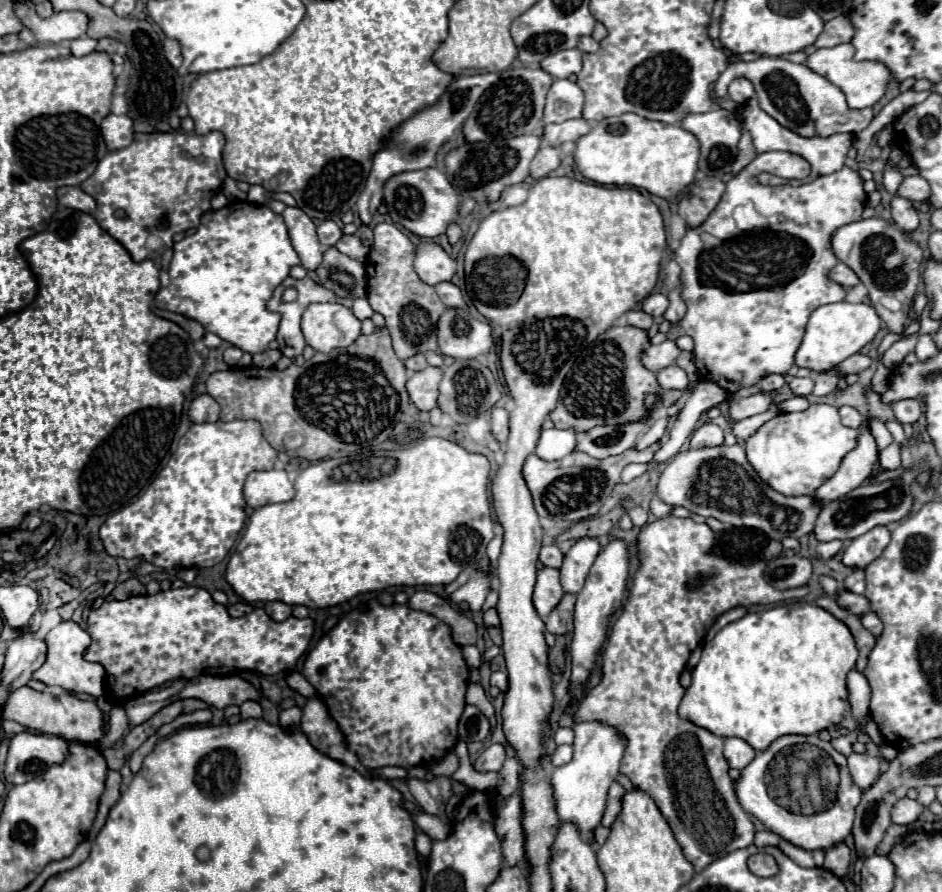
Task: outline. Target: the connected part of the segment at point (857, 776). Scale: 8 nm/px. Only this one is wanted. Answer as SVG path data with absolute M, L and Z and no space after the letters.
M853 752L847 756L847 768L849 768L853 782L861 790L867 790L879 778L881 762L879 762L879 758L873 758L869 754L855 754Z

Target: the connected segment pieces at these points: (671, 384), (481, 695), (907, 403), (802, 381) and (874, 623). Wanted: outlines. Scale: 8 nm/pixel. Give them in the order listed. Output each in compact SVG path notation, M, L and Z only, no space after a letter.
M671 364L669 368L663 368L659 374L657 374L657 382L661 388L667 388L667 390L685 390L689 380L687 380L687 374L685 370L681 370L677 364Z
M469 682L469 686L467 686L467 694L465 694L465 700L467 700L467 704L477 706L487 718L491 718L491 716L495 714L493 704L489 702L489 698L487 698L483 686L477 684L477 682Z
M913 398L909 400L899 400L899 402L893 402L889 404L889 408L893 410L895 418L901 422L901 424L913 424L919 420L921 416L921 404Z
M789 378L787 380L787 386L791 388L791 392L795 396L809 396L811 390L813 390L813 380L811 378Z
M867 612L865 616L861 616L861 622L863 626L873 634L873 636L881 636L883 632L883 622L879 620L879 616L875 612Z

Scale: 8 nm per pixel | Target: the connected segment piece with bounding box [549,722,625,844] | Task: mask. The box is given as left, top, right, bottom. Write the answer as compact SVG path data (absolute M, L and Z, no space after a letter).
M599 722L575 724L573 730L575 730L573 760L565 766L555 768L549 780L553 788L557 824L561 826L565 822L571 822L587 844L595 844L593 832L601 824L605 802L607 802L607 790L619 776L619 764L625 752L625 740L615 728L603 726Z

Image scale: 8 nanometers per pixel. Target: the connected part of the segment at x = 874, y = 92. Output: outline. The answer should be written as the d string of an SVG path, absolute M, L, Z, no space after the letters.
M839 44L833 48L819 48L807 56L805 66L811 68L815 74L821 74L823 78L827 78L837 88L841 88L841 92L847 98L849 108L873 106L885 94L885 88L889 82L889 70L881 62L855 62L851 44Z

